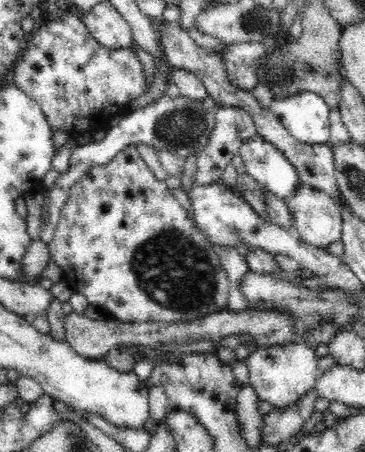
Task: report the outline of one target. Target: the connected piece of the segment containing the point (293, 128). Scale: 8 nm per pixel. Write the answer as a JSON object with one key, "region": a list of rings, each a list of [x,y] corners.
{"region":[[[299,92],[275,99],[271,113],[299,143],[323,144],[330,139],[329,106],[313,92]]]}

